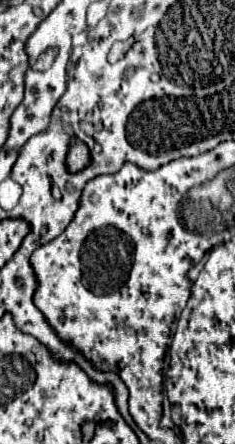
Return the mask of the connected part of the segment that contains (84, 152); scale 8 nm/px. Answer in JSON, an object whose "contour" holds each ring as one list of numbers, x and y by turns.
{"contour":[[72,138,68,156,66,156,66,164,68,164,68,172,72,172,72,174,84,170,90,164,90,150,82,140]]}

